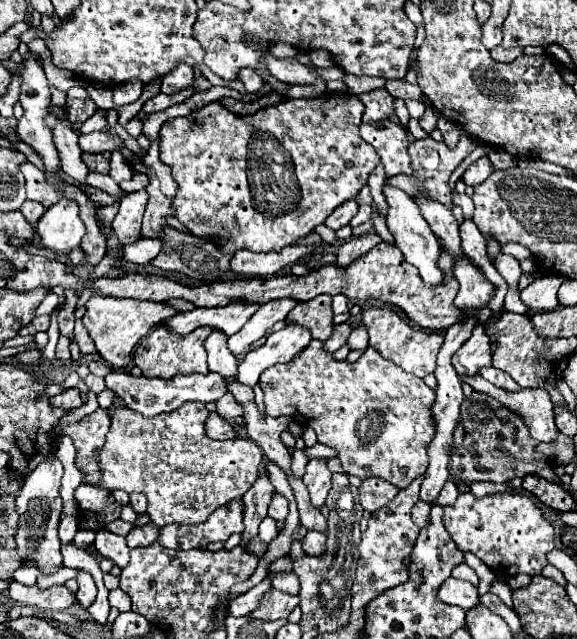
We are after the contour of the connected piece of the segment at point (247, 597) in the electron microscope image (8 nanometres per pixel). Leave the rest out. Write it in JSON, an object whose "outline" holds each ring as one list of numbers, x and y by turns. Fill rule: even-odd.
{"outline":[[267,576,263,582,259,582,257,586,253,586,249,592,237,596,237,598,229,604,229,614,231,614,231,616,247,616,247,614,251,614,251,612,255,610,255,606,259,606,263,594,269,592,269,590,271,590,271,580,269,580,269,576]]}

